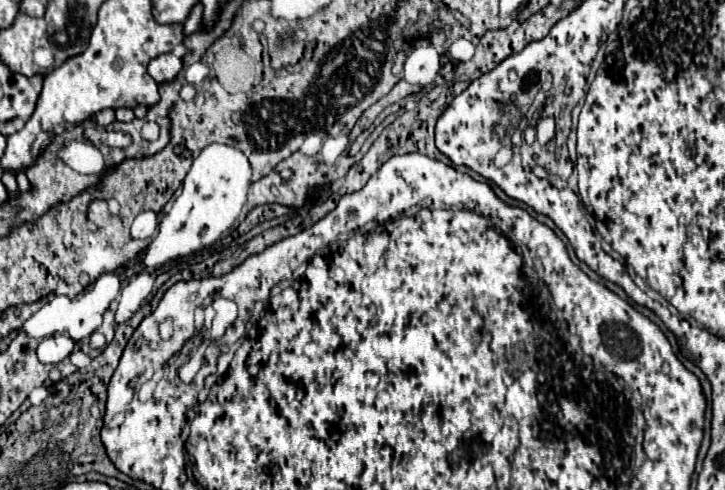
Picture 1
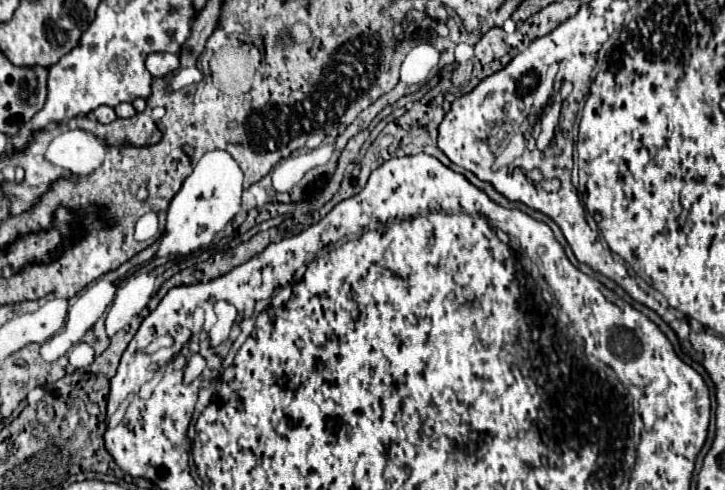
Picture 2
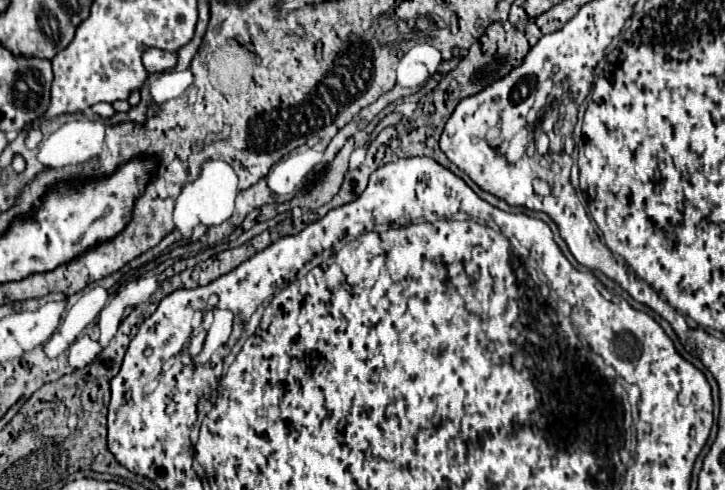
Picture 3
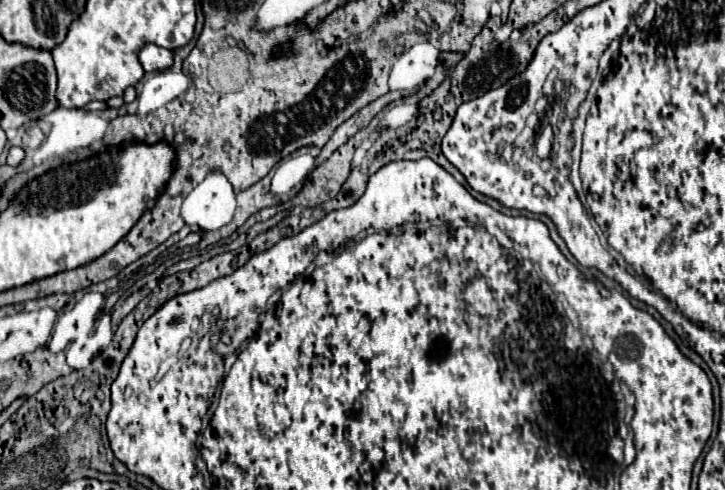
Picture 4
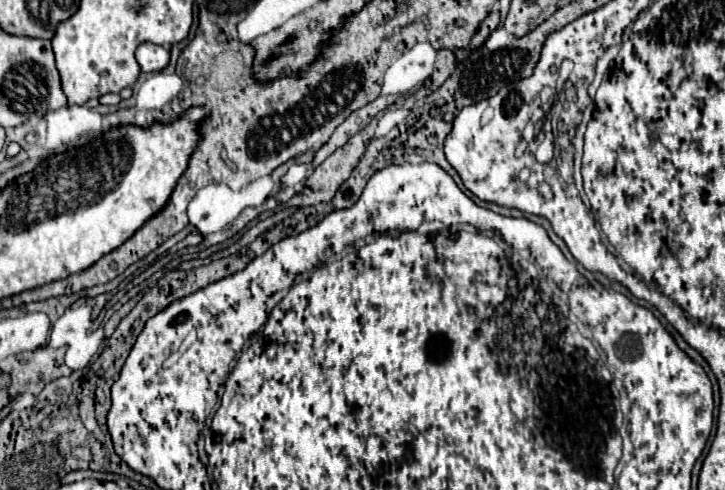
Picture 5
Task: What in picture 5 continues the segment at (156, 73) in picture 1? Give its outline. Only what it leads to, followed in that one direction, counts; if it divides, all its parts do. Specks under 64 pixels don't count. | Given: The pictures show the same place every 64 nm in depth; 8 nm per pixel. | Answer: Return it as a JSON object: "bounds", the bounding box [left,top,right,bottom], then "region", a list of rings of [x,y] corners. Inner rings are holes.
{"bounds":[136,42,170,72],"region":[[[144,42],[144,44],[140,44],[140,48],[136,48],[136,60],[138,60],[142,72],[158,72],[168,66],[170,52],[164,46]]]}

